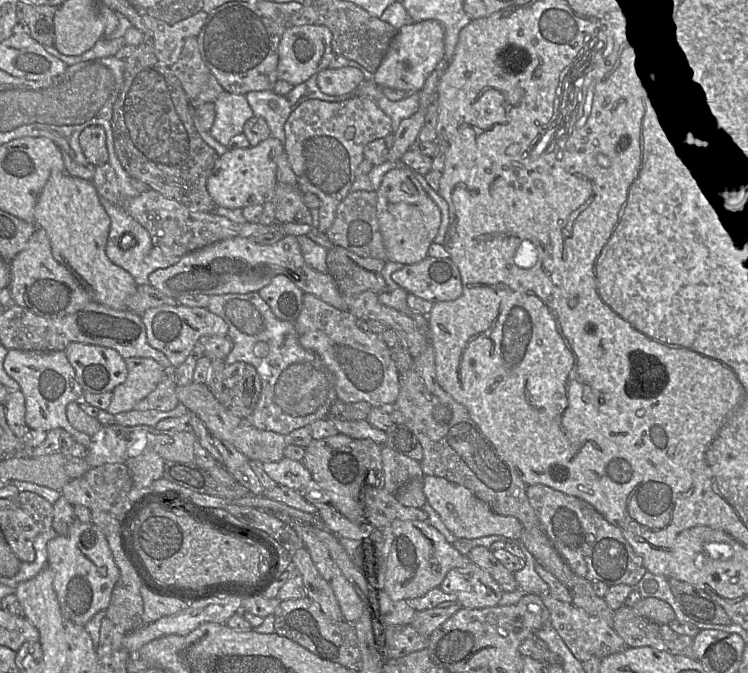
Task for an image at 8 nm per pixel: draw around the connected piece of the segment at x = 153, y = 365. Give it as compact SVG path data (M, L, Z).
M129 358L126 365L126 380L112 391L107 409L112 415L133 410L137 403L155 390L168 372L152 358Z

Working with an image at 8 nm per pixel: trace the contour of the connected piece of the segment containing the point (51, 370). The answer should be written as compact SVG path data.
M8 350L3 366L6 373L20 385L25 397L25 421L28 427L46 432L62 429L68 432L76 443L88 449L91 437L73 428L66 415L67 405L81 400L84 392L64 351Z

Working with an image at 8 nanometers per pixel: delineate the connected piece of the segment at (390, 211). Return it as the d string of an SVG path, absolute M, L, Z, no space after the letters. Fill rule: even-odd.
M408 166L388 171L377 194L377 218L388 261L410 265L424 260L441 225L440 208Z

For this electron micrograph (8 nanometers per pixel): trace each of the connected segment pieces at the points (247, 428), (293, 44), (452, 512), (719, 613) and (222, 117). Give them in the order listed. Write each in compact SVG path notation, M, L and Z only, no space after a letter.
M192 382L186 386L177 386L176 395L179 403L183 404L189 413L198 416L207 427L213 438L218 438L232 444L248 460L257 460L261 463L280 461L286 447L285 437L272 431L263 431L253 427L246 418L234 416L210 392L205 383Z
M318 24L293 26L284 32L279 45L278 80L299 85L329 67L332 56L332 32L328 27Z
M424 475L423 492L443 524L457 538L476 539L497 535L511 540L520 539L524 526L517 518L496 514L465 486L452 483L442 477Z
M668 578L672 594L682 611L698 623L730 625L723 607L704 590L675 578Z
M224 90L214 104L215 120L209 132L220 144L227 146L232 137L243 133L244 124L254 114L243 94Z

